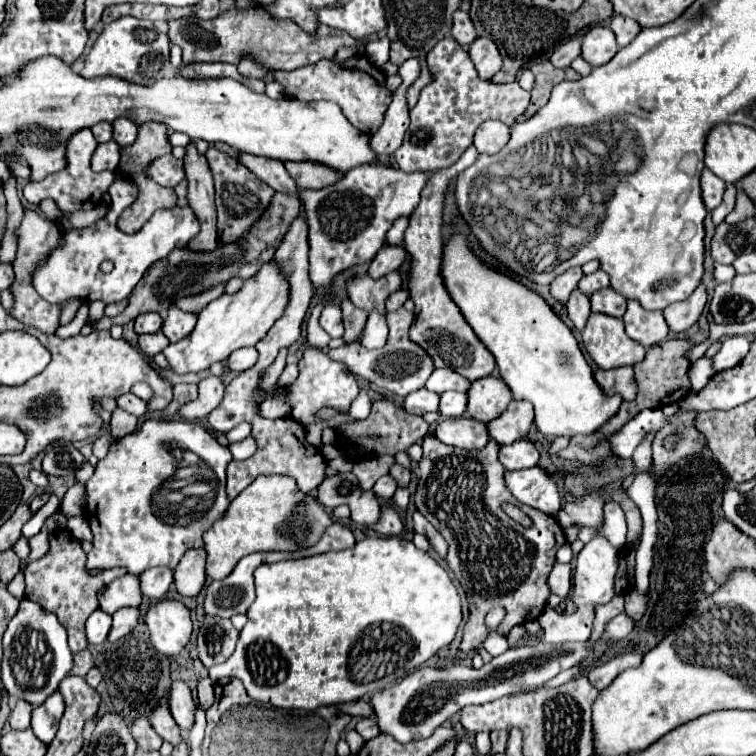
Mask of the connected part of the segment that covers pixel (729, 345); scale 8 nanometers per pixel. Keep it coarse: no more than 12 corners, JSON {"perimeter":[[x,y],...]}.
{"perimeter":[[746,337],[724,339],[712,357],[714,373],[736,367],[748,353]]}

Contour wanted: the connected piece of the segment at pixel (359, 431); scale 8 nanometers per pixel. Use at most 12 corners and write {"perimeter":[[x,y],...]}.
{"perimeter":[[380,397],[368,419],[342,423],[346,447],[396,455],[428,435],[422,417]]}

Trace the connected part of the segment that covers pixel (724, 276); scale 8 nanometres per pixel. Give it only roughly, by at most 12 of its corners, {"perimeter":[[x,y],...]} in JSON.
{"perimeter":[[714,263],[714,279],[730,281],[736,275],[734,267]]}

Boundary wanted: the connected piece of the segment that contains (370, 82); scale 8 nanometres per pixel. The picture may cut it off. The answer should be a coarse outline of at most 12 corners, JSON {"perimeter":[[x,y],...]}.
{"perimeter":[[364,55],[276,71],[286,95],[334,101],[374,135],[392,101]]}

